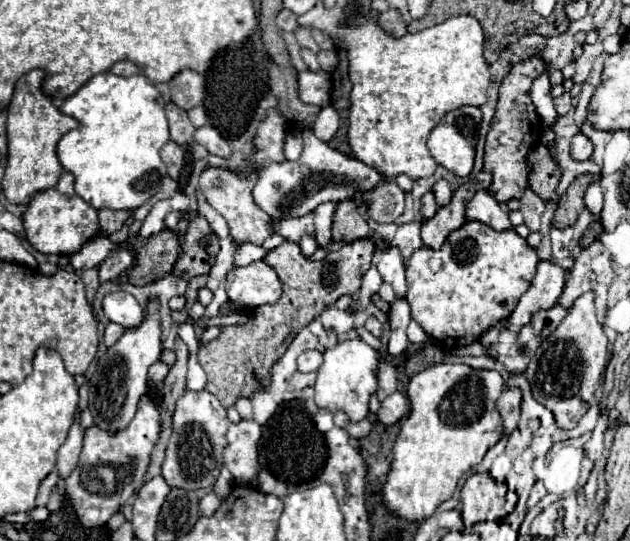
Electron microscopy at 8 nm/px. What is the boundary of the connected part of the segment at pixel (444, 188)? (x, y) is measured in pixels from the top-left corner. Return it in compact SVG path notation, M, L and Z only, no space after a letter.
M441 179L441 181L437 181L433 185L433 193L435 193L435 199L437 199L439 207L447 205L451 201L451 195L453 195L453 191L451 191L451 187L449 187L449 183L445 179Z

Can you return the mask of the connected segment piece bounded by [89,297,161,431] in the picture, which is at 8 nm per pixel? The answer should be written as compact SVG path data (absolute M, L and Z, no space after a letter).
M149 299L145 317L137 327L125 329L119 341L109 347L97 363L95 373L89 379L89 409L93 411L93 421L101 429L117 431L129 425L137 411L137 401L147 393L147 369L161 355L161 303L159 299Z

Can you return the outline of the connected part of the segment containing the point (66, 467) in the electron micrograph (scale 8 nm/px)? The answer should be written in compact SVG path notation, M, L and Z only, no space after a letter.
M79 409L75 413L75 421L69 429L67 441L59 447L57 453L57 471L61 477L67 477L75 467L77 467L77 459L79 459L79 451L81 451L81 443L83 443L83 427L79 423Z

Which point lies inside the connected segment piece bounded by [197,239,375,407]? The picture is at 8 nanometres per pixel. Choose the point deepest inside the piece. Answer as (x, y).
(238, 362)

